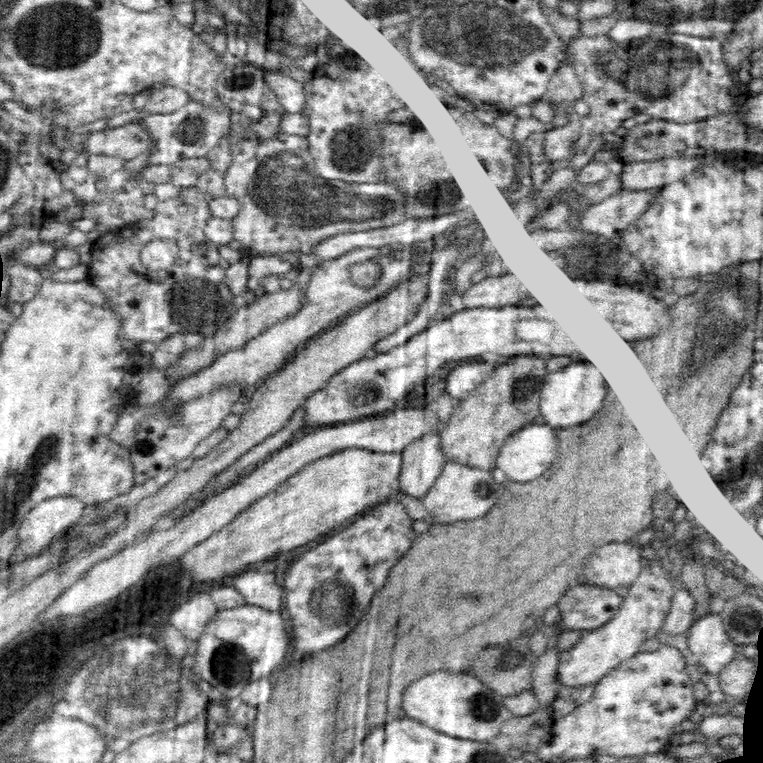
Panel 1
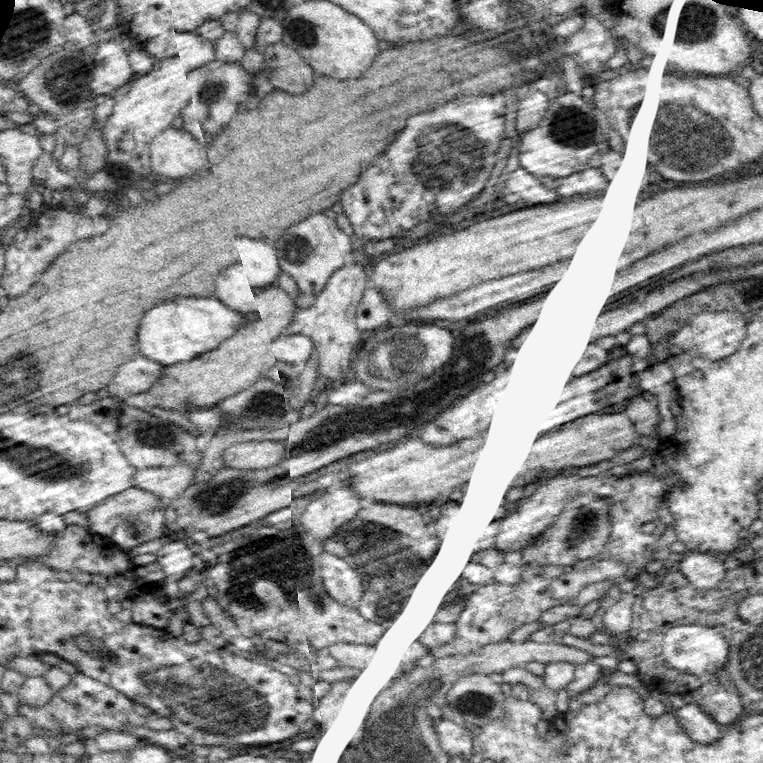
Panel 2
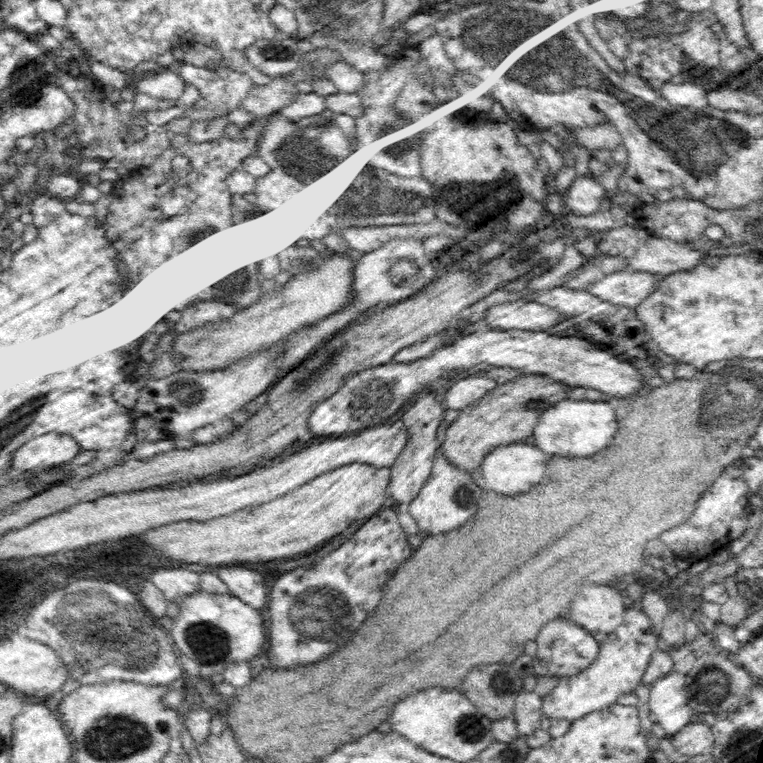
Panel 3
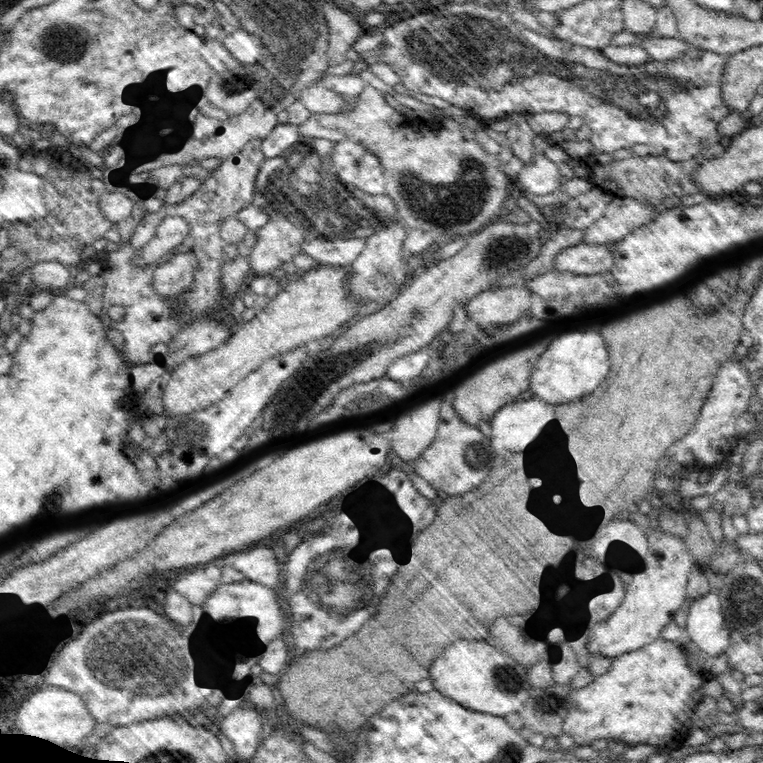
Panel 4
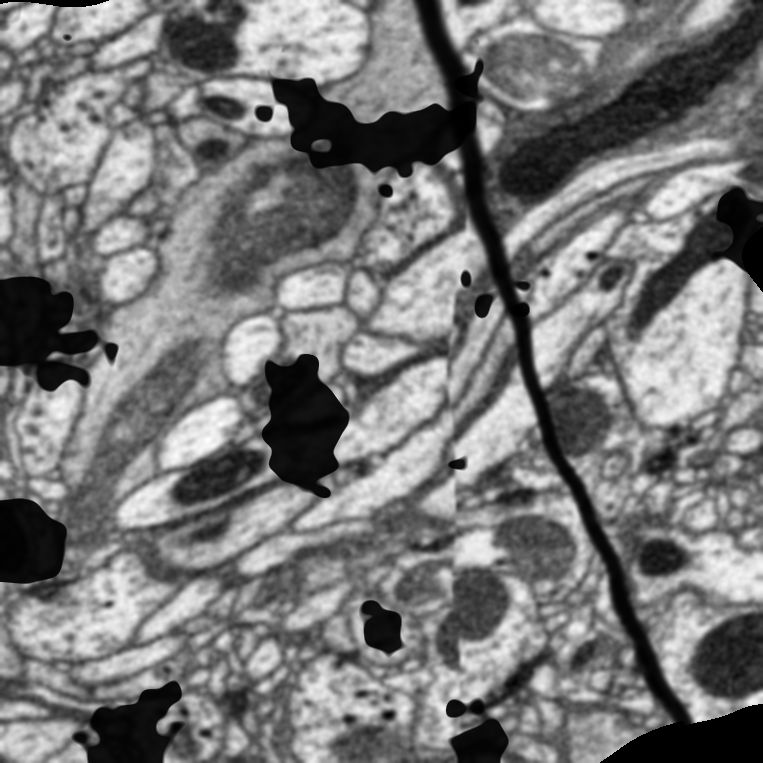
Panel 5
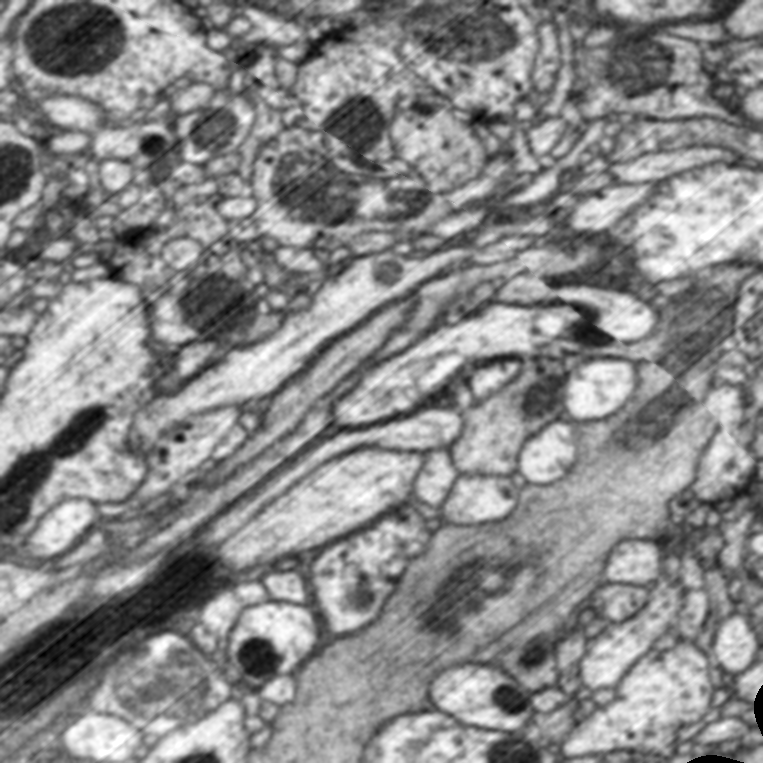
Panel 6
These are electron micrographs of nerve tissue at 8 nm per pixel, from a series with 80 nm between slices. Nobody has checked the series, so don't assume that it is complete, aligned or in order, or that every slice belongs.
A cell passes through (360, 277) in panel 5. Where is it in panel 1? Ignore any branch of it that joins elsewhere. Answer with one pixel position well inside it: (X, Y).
(421, 464)

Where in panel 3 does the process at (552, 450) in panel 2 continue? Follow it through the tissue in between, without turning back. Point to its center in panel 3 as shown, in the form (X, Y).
(314, 295)

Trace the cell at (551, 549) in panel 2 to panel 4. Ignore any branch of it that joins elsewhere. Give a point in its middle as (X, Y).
(172, 279)

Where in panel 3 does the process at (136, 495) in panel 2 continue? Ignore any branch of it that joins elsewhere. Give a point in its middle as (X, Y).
(660, 256)

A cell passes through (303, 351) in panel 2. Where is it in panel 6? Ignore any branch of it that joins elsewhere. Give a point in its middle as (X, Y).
(486, 382)

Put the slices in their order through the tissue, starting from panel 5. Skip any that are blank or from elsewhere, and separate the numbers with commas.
5, 6, 1, 3, 4, 2

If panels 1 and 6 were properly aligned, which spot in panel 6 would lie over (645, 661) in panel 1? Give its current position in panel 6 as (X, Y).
(666, 661)

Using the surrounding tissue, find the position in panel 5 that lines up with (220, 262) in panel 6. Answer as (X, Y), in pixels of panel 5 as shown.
(579, 465)

